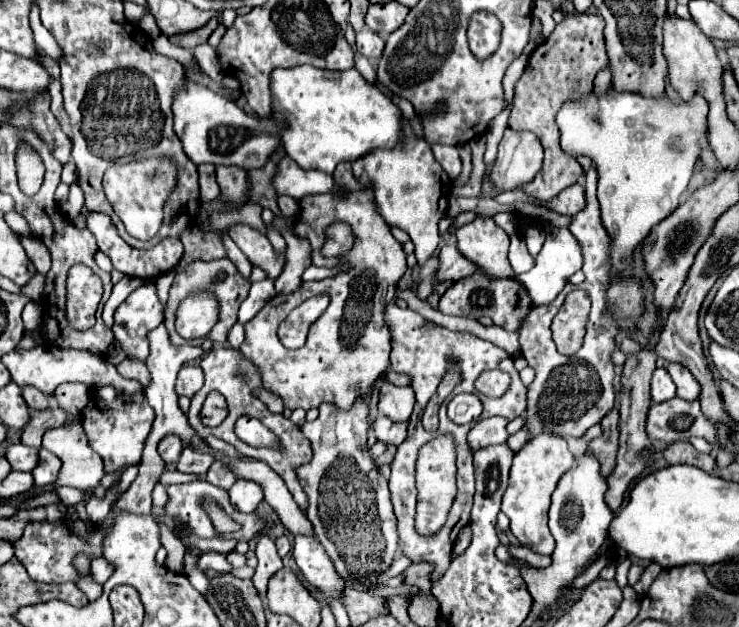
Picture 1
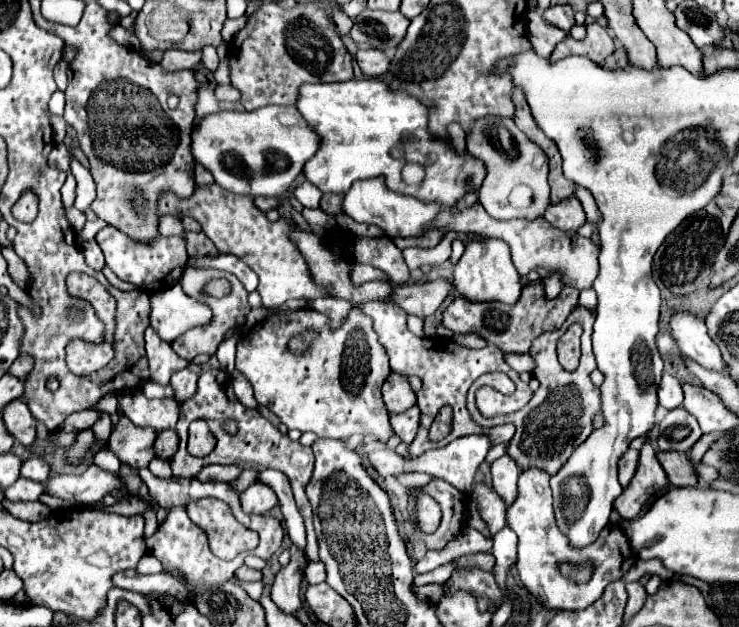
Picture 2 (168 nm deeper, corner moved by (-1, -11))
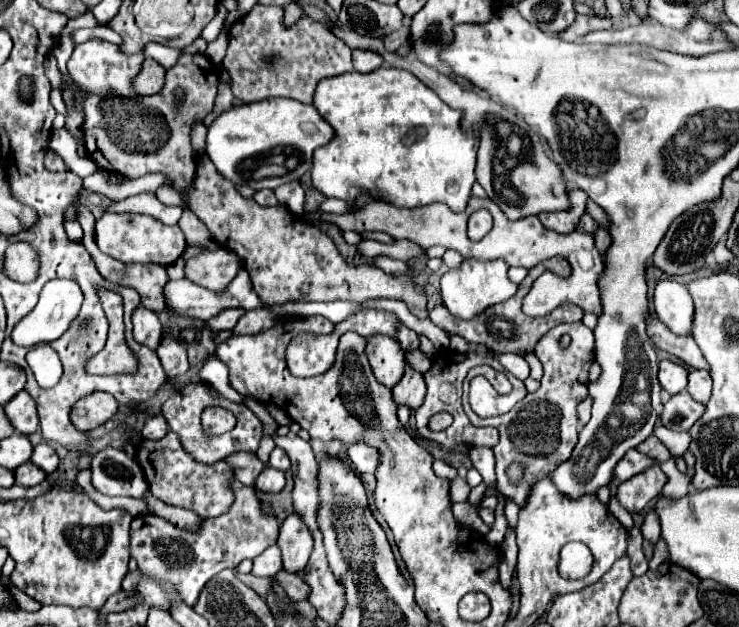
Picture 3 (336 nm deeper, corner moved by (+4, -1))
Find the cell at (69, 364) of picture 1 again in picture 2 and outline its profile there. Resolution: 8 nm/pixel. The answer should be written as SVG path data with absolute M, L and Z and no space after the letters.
M150 382L150 384L146 384L146 388L142 388L142 394L146 398L172 398L174 390L172 390L172 386L158 386L158 384Z

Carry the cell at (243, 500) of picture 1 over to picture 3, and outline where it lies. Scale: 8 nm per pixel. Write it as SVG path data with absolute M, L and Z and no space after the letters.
M267 466L267 468L259 474L259 478L257 478L257 482L255 482L255 488L261 490L261 492L267 492L267 494L271 494L271 492L281 492L283 486L285 486L285 472L273 470L271 466Z

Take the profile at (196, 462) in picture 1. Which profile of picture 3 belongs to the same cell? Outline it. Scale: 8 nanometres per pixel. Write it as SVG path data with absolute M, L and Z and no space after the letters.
M237 452L237 454L231 454L225 458L231 466L233 466L233 472L237 476L239 482L245 482L245 486L253 486L255 478L263 472L265 464L257 458L257 454L253 452Z

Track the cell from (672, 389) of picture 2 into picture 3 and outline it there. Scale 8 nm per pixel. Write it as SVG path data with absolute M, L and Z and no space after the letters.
M671 360L659 362L659 382L669 394L679 394L687 388L689 370L683 364L675 364Z

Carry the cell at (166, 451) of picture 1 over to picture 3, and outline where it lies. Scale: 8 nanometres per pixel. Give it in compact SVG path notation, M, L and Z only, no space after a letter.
M157 414L157 416L151 416L151 418L145 420L145 426L141 430L141 436L143 438L149 438L149 440L161 440L167 434L167 430L169 428L167 428L165 418L161 414Z

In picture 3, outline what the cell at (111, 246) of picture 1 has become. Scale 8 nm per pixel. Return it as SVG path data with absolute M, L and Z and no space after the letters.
M105 212L95 224L95 234L97 234L97 246L107 256L121 260L121 262L141 262L141 264L153 262L153 264L169 266L187 248L185 236L183 236L179 226L165 226L163 222L155 220L149 214Z

